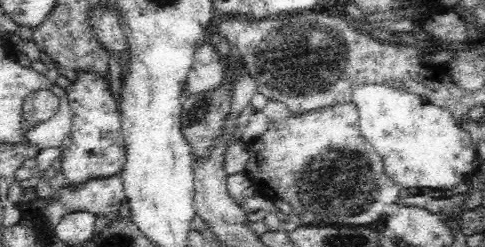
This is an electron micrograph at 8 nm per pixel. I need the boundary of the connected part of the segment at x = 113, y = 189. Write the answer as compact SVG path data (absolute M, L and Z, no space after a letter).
M120 174L87 181L77 191L70 191L65 186L59 195L61 203L72 212L87 210L103 217L103 227L120 219L121 204L126 201Z

